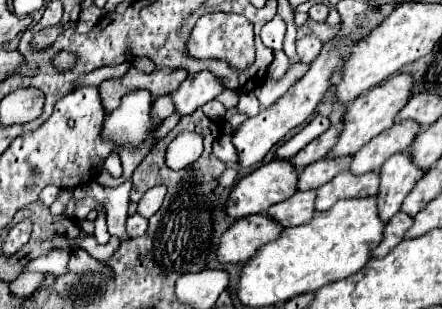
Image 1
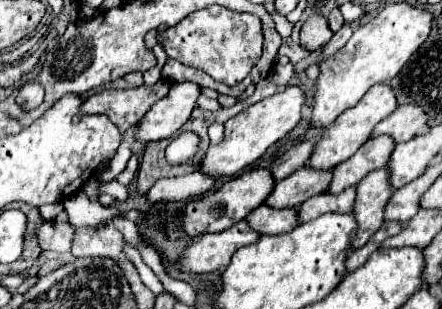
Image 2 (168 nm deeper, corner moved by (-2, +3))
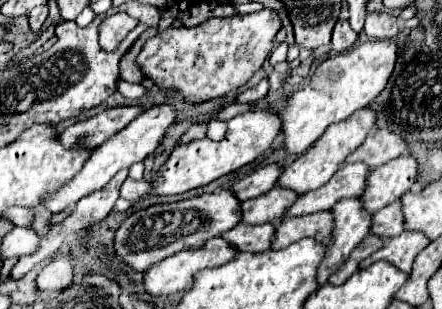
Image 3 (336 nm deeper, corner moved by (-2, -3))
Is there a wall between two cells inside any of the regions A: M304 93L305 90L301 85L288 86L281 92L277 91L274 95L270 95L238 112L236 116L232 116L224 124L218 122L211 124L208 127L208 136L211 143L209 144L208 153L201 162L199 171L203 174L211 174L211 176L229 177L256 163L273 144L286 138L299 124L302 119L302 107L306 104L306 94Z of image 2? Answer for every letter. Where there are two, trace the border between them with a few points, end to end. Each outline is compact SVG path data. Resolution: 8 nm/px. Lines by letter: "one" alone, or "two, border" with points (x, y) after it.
A: two, border (223, 124), (223, 138), (218, 143), (211, 143)

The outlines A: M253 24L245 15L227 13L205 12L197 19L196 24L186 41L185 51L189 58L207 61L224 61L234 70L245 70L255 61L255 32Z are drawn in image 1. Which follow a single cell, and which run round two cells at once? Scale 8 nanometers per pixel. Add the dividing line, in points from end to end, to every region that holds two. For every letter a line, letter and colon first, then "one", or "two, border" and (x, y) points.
A: one

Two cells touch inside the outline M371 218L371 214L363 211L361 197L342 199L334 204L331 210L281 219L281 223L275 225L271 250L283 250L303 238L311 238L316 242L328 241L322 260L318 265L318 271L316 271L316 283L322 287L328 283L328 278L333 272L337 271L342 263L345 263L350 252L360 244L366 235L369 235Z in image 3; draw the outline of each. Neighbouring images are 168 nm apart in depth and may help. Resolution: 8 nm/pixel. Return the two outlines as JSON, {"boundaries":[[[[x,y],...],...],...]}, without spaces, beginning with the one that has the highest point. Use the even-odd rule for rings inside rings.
{"boundaries":[[[[361,197],[339,200],[331,209],[333,227],[323,257],[316,271],[319,287],[328,283],[328,278],[337,271],[347,256],[369,235],[372,215],[363,211]]],[[[331,210],[315,212],[306,216],[283,218],[279,225],[275,225],[271,250],[283,250],[303,238],[311,238],[316,242],[328,241],[332,227]]]]}

